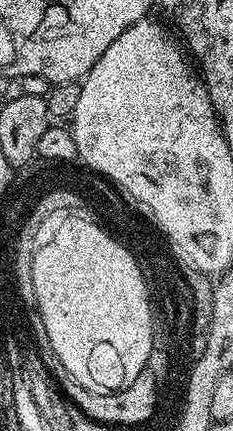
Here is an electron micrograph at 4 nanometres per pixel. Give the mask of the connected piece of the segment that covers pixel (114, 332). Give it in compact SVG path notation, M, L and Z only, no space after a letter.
M66 223L66 227L62 227L62 231L54 235L54 243L50 243L50 247L42 251L42 255L34 255L30 271L32 273L30 287L35 290L40 326L47 330L52 355L60 361L60 365L64 365L66 372L89 391L119 391L130 385L132 381L136 381L143 368L142 359L146 359L146 351L150 351L150 315L146 312L146 291L142 291L142 279L138 279L138 267L130 263L130 255L126 255L126 251L122 251L118 243L110 243L110 239L102 235L98 227L90 227L90 223Z

